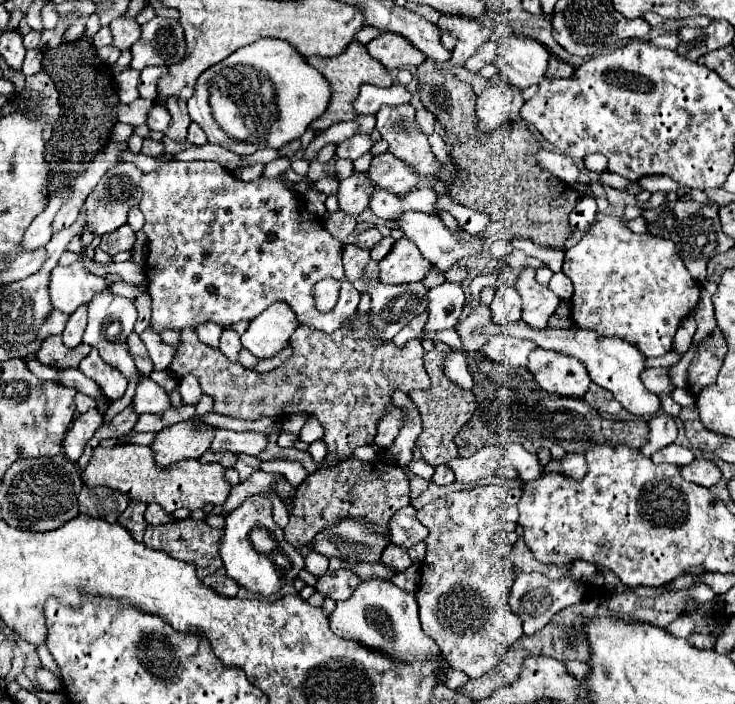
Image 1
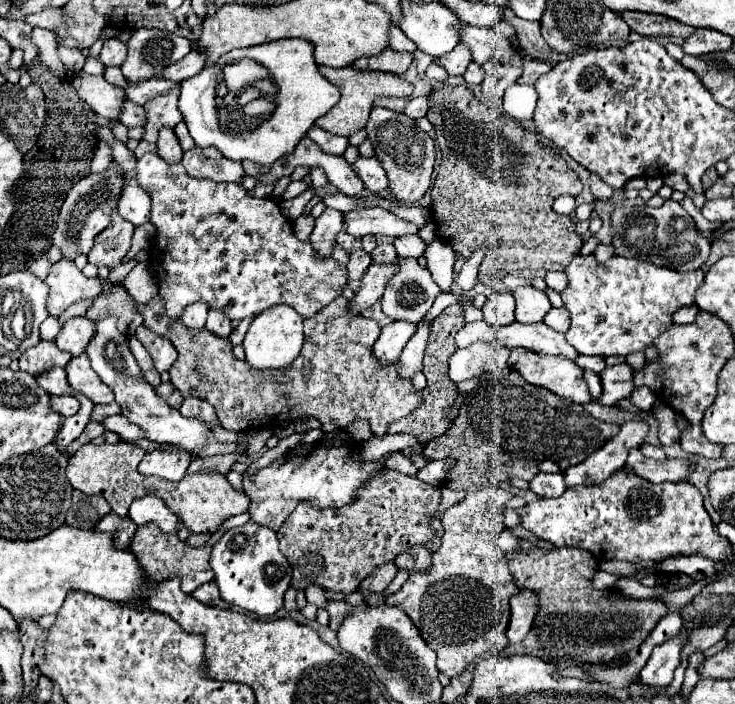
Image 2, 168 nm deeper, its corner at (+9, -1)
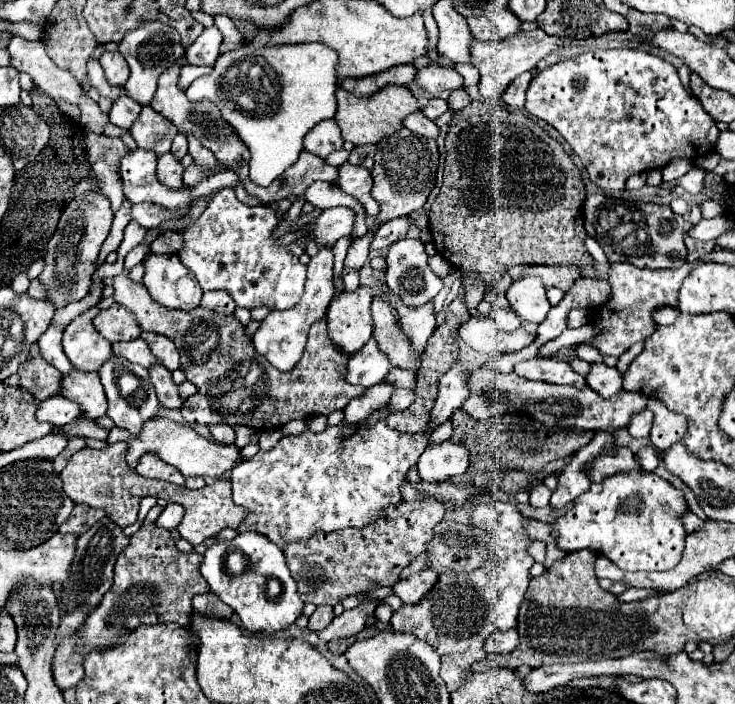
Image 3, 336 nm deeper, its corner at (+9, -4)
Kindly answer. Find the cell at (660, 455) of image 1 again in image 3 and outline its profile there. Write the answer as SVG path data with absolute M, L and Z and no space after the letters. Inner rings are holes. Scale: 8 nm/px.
M641 447L637 453L635 453L635 459L639 461L639 465L645 469L645 471L653 471L659 463L657 459L657 453L653 447Z

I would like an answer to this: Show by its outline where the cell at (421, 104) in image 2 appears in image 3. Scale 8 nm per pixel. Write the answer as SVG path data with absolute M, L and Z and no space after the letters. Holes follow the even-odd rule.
M431 99L429 105L423 109L423 115L425 115L427 119L437 119L437 117L443 115L447 109L449 109L449 105L447 105L445 99Z

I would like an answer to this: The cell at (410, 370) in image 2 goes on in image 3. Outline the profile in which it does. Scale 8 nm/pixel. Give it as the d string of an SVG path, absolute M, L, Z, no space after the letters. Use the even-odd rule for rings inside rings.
M377 383L373 387L367 387L361 395L357 395L347 407L345 407L345 423L357 423L369 417L371 413L379 411L389 403L393 387L389 383Z

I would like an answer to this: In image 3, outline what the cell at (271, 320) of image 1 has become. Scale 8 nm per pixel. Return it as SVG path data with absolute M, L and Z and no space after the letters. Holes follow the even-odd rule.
M331 247L319 249L319 253L315 257L311 257L309 265L307 265L307 281L305 281L305 291L299 299L299 303L293 309L285 309L285 311L271 311L261 327L257 329L257 333L253 335L253 345L257 349L259 355L263 355L273 367L277 367L279 371L291 371L305 349L307 343L307 333L311 329L311 325L317 319L323 319L327 313L327 307L333 299L333 251Z

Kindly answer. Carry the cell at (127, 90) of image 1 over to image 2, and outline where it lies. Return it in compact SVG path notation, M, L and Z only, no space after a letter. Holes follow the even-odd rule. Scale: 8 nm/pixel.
M151 78L147 82L127 82L125 86L125 96L136 104L145 104L145 100L167 92L169 88L177 86L177 82L169 82L169 80L161 80L161 78Z

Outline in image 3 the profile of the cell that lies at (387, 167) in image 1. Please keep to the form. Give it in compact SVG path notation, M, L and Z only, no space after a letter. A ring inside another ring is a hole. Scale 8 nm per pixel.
M343 163L339 167L339 181L337 185L351 195L353 199L357 199L362 204L366 213L370 216L377 216L379 213L379 205L371 196L371 173L363 167L355 167L351 163Z

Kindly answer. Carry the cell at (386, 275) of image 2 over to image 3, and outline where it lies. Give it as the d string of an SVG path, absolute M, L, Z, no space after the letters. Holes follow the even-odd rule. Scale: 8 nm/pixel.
M359 287L353 293L341 293L327 311L329 339L347 355L355 355L373 335L371 291Z

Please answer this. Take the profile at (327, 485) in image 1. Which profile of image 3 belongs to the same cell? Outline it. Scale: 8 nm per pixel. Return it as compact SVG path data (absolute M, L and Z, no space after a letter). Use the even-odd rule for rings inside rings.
M423 499L423 501L413 501L405 503L401 501L397 507L391 507L377 523L371 523L369 527L363 529L353 529L349 527L349 533L343 535L343 531L331 533L331 535L313 535L313 539L307 539L305 543L293 543L285 547L285 559L287 567L291 571L291 577L297 583L301 599L305 603L315 603L315 605L337 605L345 597L359 595L359 593L369 593L375 587L383 585L393 585L399 581L399 573L417 557L425 551L429 539L433 537L433 527L443 519L443 505L435 499Z

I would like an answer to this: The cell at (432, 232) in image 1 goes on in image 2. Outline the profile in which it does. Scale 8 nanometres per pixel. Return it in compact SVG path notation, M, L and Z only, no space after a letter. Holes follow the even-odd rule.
M363 208L355 212L345 212L347 232L353 236L367 236L367 234L381 234L381 236L409 236L417 234L417 226L397 218L385 208Z

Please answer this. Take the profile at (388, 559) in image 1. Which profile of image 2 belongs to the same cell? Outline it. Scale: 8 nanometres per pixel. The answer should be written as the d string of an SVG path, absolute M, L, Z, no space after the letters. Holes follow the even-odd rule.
M387 562L387 564L375 568L375 570L361 582L359 588L361 588L363 592L383 592L383 590L391 584L391 580L395 578L395 574L397 574L395 562Z

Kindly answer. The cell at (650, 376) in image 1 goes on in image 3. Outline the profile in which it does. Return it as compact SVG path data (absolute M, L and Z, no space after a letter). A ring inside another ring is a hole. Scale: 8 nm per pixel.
M593 363L589 373L585 375L585 381L589 387L593 387L593 391L597 391L603 397L611 397L613 393L621 391L623 379L617 373L617 369L607 367L605 363Z

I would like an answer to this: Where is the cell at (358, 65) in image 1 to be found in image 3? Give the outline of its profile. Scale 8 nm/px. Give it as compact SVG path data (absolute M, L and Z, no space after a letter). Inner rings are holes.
M385 87L385 91L379 91L377 95L371 95L371 99L357 99L355 95L349 95L347 91L337 91L337 113L335 119L341 127L343 139L351 141L353 145L369 145L379 143L383 137L399 131L403 127L403 121L407 115L421 111L419 101L413 97L413 93L407 87Z

